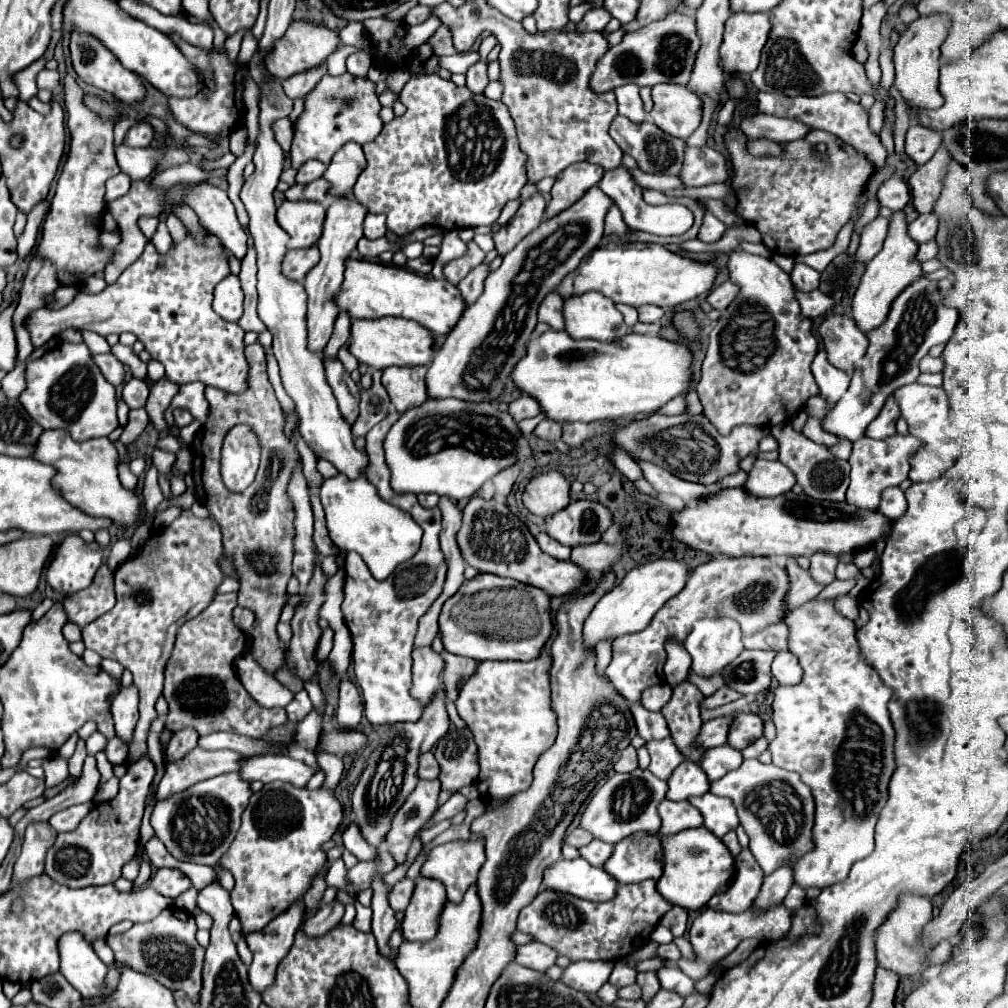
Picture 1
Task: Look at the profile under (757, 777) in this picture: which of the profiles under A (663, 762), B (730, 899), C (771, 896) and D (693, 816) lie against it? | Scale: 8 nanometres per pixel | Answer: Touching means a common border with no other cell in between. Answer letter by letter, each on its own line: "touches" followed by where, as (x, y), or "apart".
A: apart
B: touches (756, 861)
C: touches (778, 869)
D: apart

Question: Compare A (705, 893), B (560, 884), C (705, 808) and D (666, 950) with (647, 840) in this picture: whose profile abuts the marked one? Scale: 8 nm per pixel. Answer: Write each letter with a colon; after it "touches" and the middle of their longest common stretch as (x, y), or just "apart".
A: touches (662, 858)
B: touches (611, 875)
C: apart
D: apart

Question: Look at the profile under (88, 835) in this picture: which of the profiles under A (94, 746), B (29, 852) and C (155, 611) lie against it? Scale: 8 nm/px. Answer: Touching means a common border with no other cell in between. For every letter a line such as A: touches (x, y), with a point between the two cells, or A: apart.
A: apart
B: touches (47, 851)
C: touches (139, 757)

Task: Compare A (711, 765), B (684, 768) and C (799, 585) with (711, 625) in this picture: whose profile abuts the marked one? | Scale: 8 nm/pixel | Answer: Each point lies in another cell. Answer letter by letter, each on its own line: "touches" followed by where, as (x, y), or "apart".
A: apart
B: apart
C: apart

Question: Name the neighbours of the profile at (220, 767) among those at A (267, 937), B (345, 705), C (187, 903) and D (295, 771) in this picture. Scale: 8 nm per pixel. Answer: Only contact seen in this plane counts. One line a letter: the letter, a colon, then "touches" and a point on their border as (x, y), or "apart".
A: apart
B: apart
C: apart
D: touches (241, 764)

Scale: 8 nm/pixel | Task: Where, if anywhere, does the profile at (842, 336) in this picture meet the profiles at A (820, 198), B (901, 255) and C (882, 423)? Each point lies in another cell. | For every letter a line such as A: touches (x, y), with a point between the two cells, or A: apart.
A: apart
B: touches (857, 325)
C: apart

